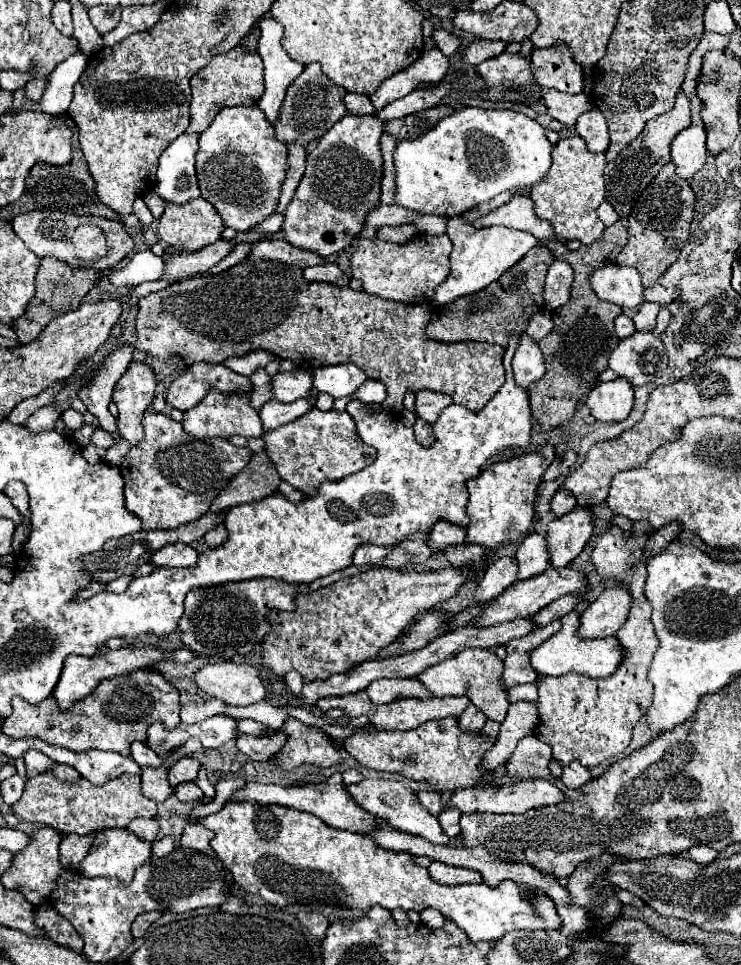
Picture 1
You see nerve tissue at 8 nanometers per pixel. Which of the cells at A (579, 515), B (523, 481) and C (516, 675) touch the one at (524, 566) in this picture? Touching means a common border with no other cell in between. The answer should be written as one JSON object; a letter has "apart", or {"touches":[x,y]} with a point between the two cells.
{"A":{"touches":[548,548]},"B":{"touches":[524,536]},"C":"apart"}

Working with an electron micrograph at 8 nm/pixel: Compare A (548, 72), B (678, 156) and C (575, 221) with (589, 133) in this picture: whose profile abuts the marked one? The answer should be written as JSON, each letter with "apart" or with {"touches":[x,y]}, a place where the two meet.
{"A":"apart","B":"apart","C":{"touches":[586,145]}}

